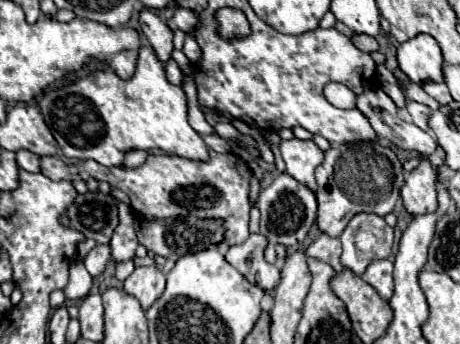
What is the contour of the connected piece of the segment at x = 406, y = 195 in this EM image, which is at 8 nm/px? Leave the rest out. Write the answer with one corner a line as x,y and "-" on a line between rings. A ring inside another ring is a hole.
426,160
408,174
406,184
402,186
402,202
410,216
422,216
438,210
436,174

